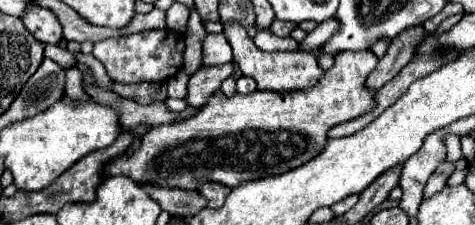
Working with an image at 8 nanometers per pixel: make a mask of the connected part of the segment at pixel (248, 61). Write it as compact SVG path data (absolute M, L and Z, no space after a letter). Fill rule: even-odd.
M230 21L224 25L224 35L234 51L234 63L240 67L242 75L250 75L256 79L258 89L270 89L270 91L296 91L296 89L306 89L316 85L316 81L322 75L322 67L316 61L316 55L312 51L294 51L294 53L282 53L282 51L272 51L266 53L254 45L254 39L248 37L246 29Z

